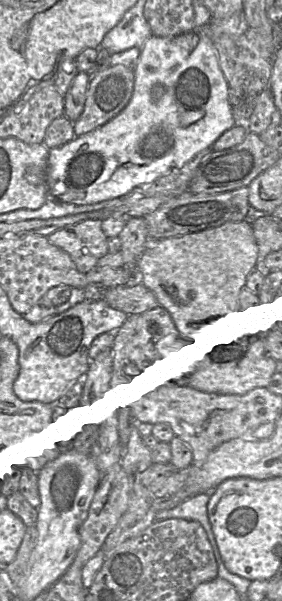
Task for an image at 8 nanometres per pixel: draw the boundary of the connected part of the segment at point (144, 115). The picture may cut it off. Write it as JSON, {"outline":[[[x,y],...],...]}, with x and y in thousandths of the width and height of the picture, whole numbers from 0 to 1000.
{"outline":[[[716,48],[624,62],[539,58],[500,78],[472,118],[468,161],[418,191],[309,223],[174,248],[174,328],[259,341],[337,339],[426,329],[489,309],[539,306],[628,288],[713,256],[752,250],[770,231],[837,208],[812,170],[812,143],[780,113],[770,85]]]}

